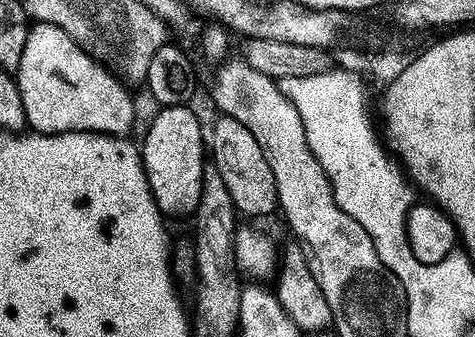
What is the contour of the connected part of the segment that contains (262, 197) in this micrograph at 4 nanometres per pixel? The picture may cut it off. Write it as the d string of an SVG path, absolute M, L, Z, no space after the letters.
M231 117L226 118L226 123L217 131L217 140L211 143L211 161L218 167L221 182L224 184L228 197L230 198L236 214L246 215L252 219L262 221L272 220L272 215L276 216L281 209L281 186L267 153L263 153L263 147L251 133L251 129L243 129Z

